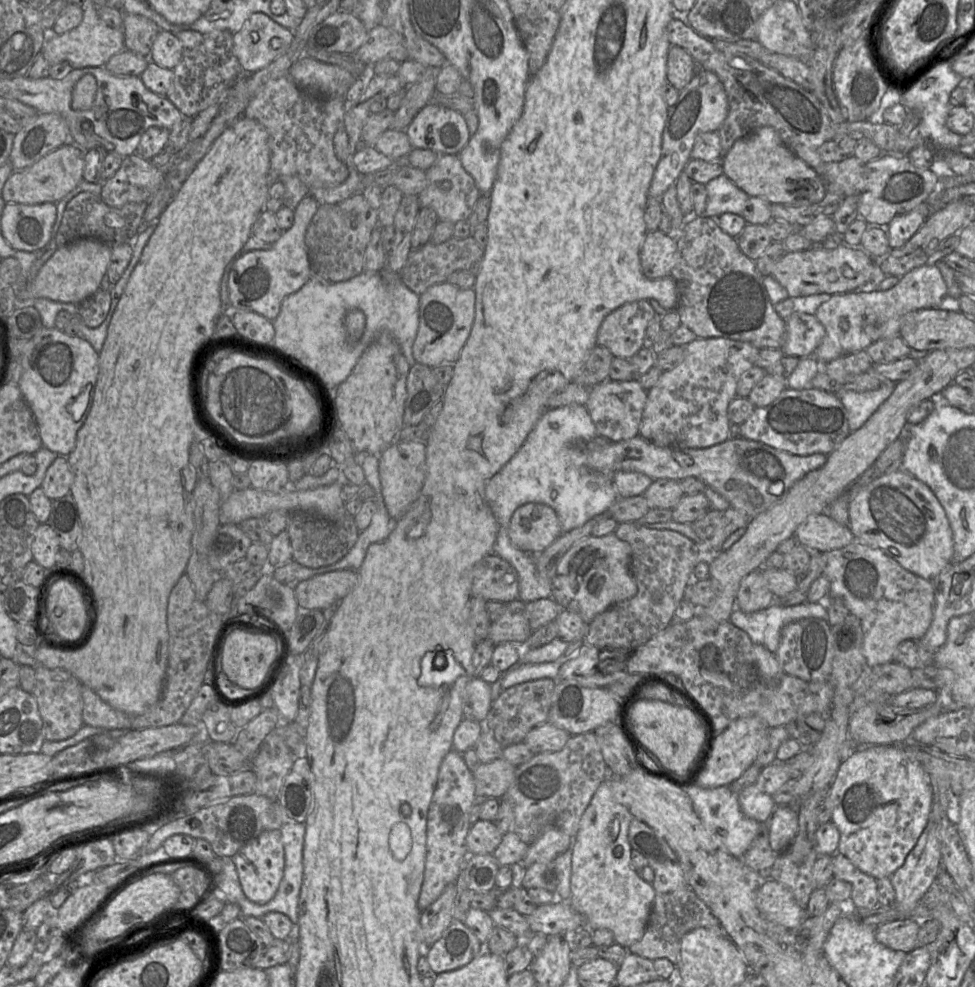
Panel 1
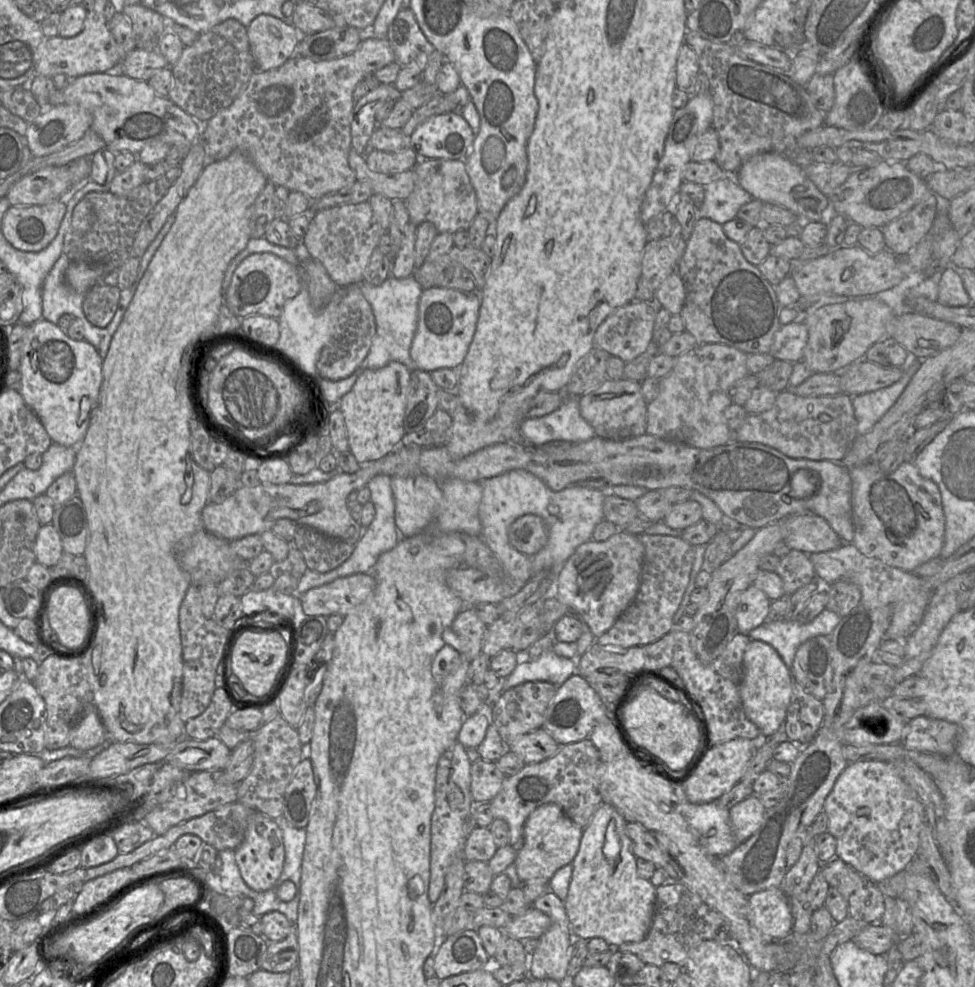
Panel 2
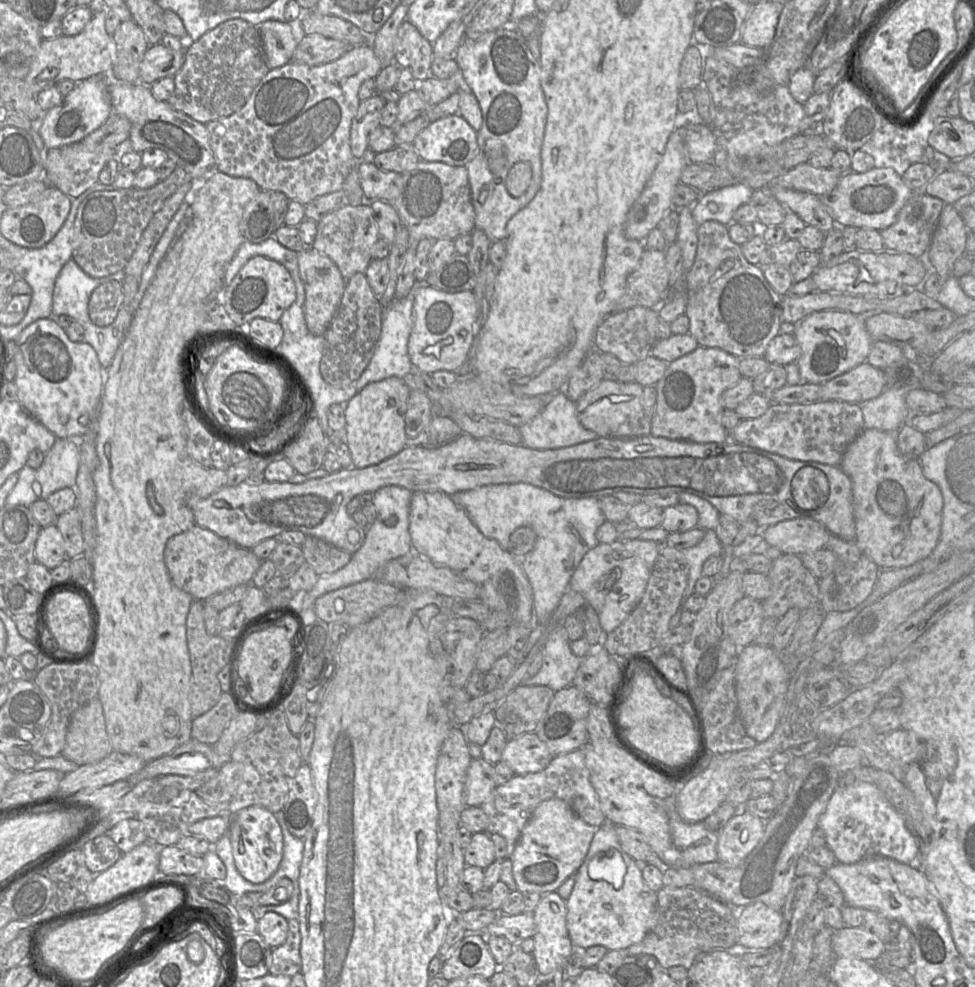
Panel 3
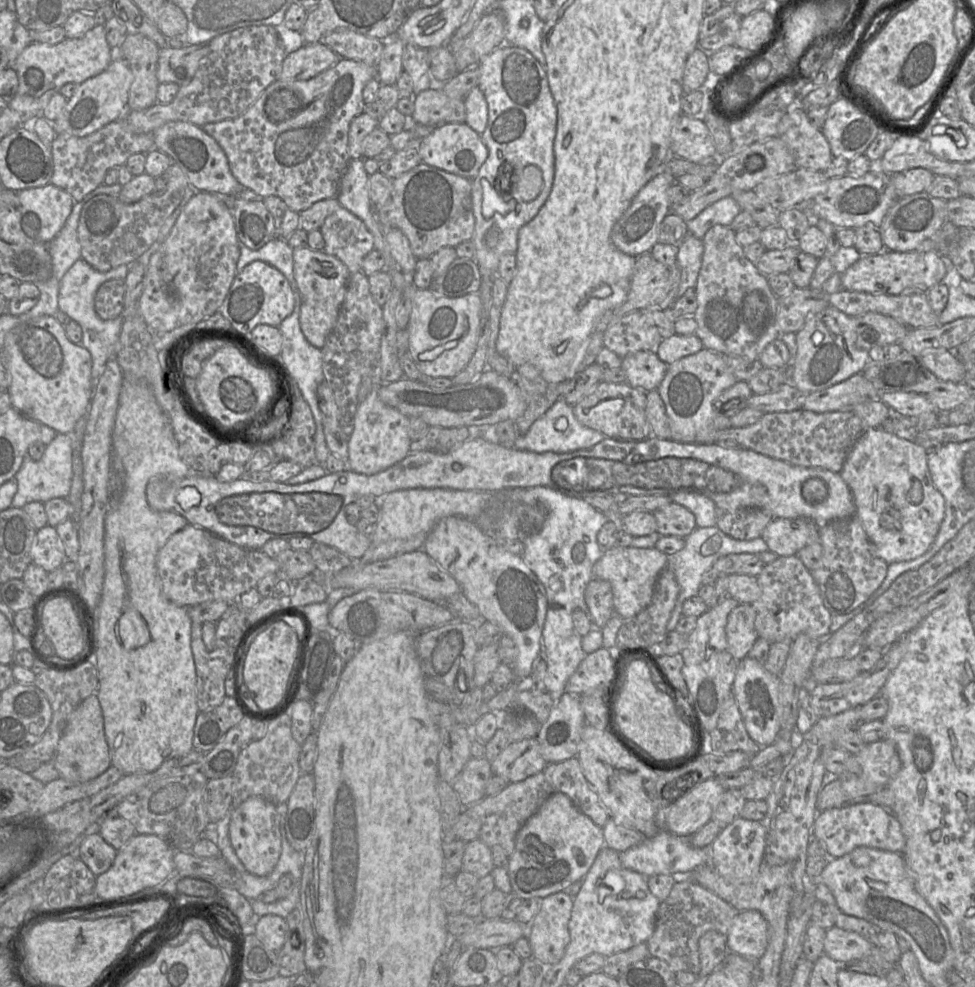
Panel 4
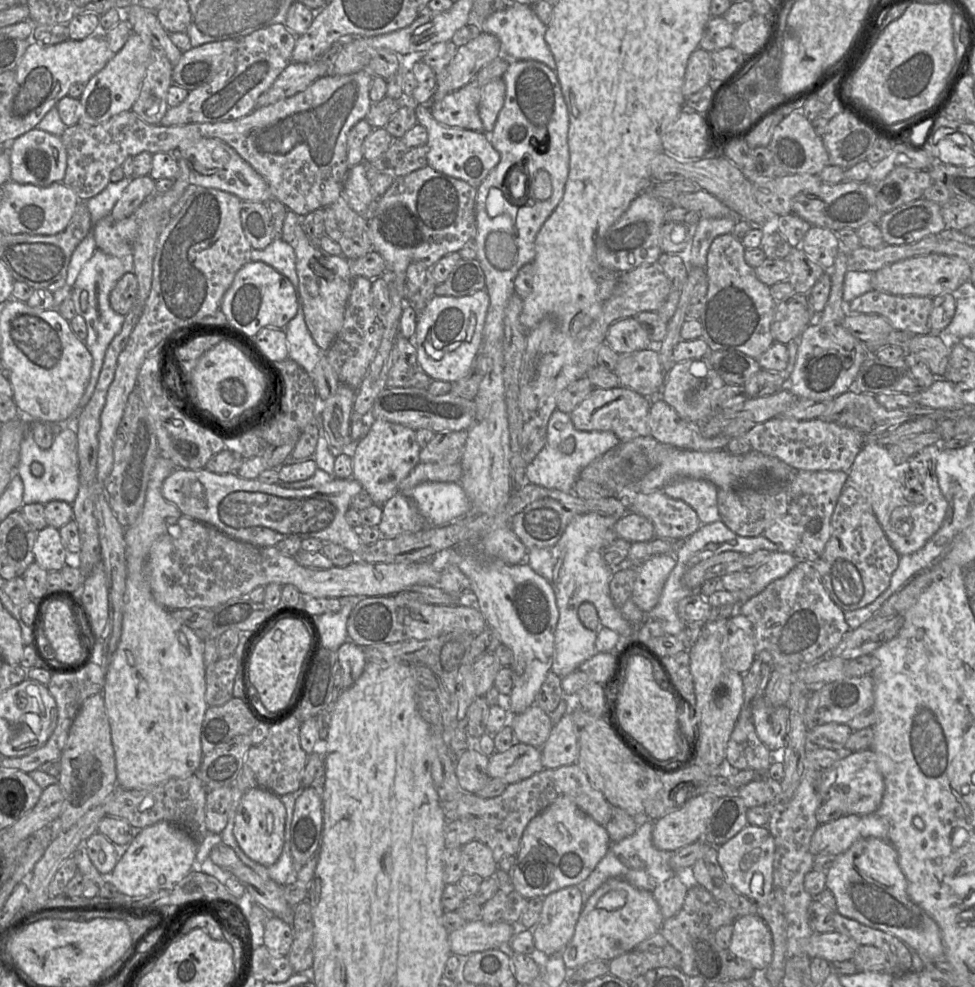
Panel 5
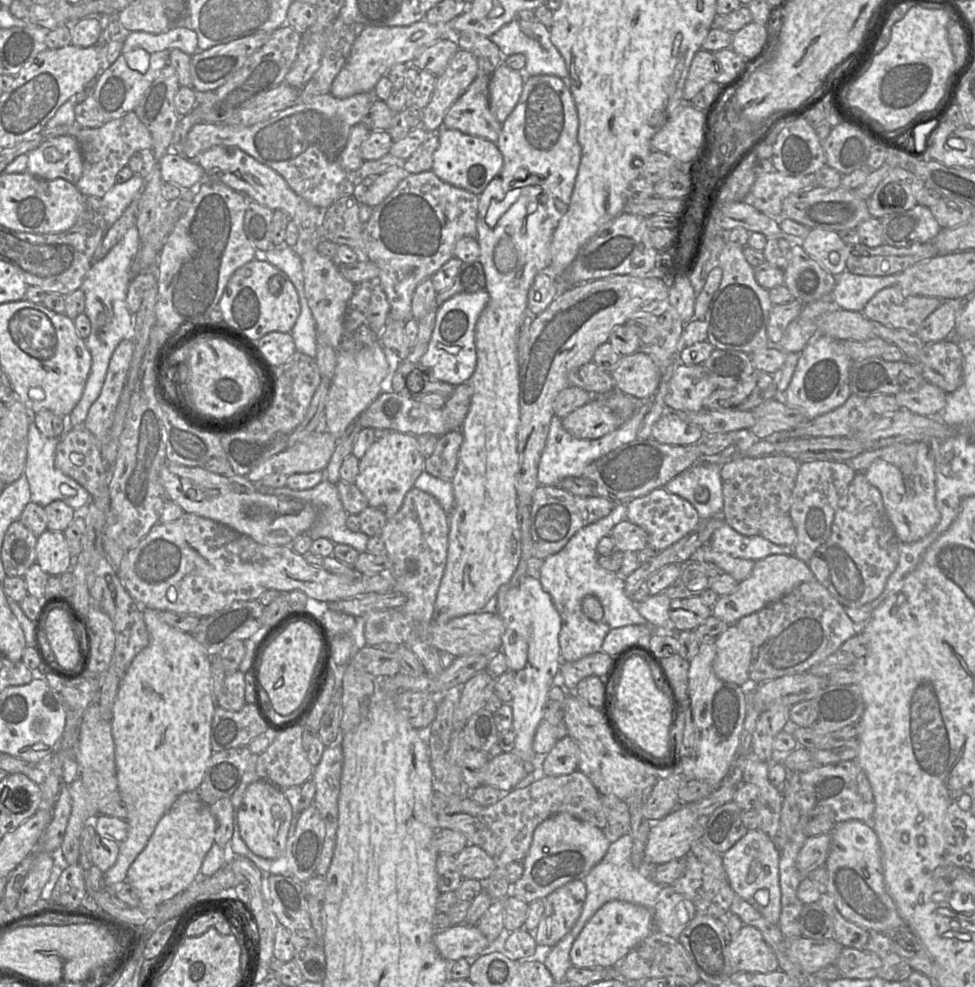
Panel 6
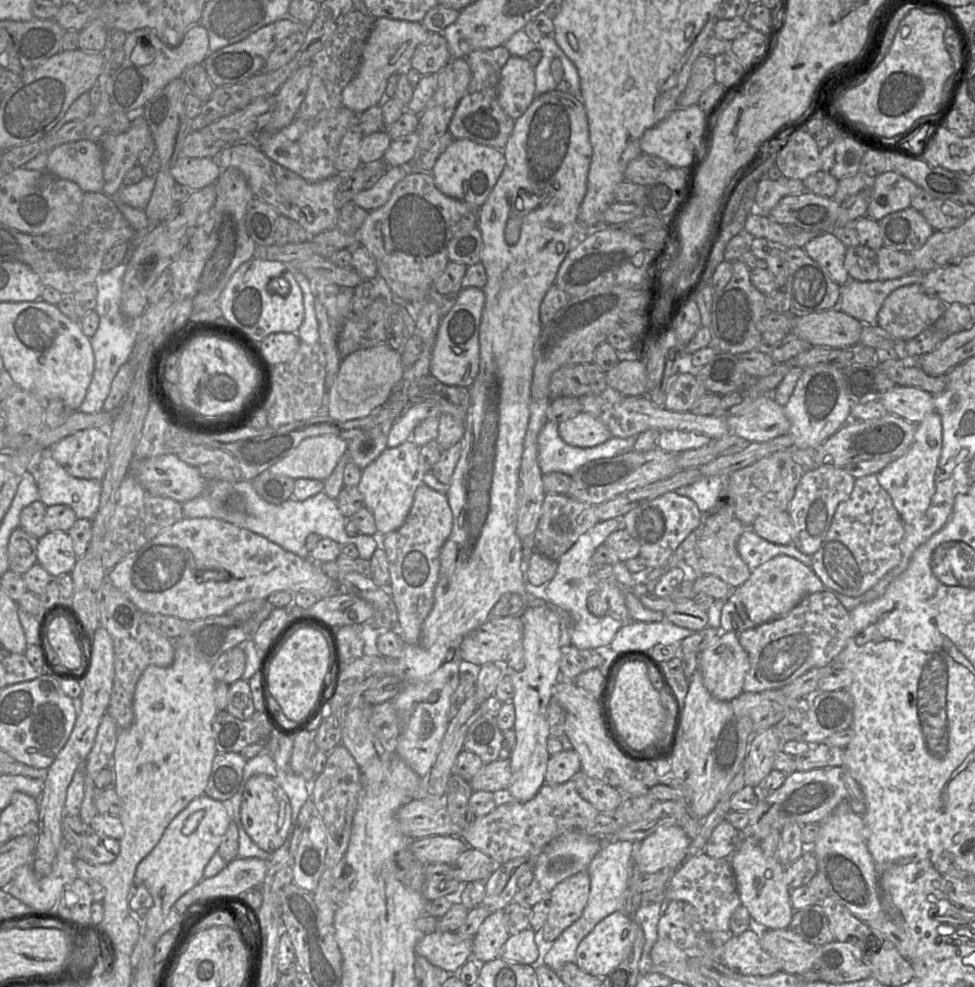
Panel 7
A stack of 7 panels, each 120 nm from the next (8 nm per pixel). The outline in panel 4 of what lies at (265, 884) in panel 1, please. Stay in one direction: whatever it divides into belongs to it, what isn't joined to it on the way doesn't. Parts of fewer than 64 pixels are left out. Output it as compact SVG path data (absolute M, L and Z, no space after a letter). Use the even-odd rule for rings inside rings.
M258 796L246 799L232 813L229 837L237 857L249 873L260 877L270 874L278 863L282 851L276 805Z

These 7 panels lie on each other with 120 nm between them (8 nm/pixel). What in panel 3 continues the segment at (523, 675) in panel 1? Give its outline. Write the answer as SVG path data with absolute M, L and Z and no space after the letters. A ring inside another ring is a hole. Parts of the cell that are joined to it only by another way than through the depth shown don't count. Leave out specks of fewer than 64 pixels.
M563 626L553 629L542 648L541 669L521 685L548 686L557 692L573 684L582 659L572 652L570 642Z

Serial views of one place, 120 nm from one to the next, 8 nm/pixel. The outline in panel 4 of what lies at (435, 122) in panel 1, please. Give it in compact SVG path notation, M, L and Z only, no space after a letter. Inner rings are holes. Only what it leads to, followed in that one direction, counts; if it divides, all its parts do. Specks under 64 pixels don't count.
M465 122L442 123L437 125L425 138L418 142L419 155L422 162L452 174L473 180L488 157L488 149L482 137Z

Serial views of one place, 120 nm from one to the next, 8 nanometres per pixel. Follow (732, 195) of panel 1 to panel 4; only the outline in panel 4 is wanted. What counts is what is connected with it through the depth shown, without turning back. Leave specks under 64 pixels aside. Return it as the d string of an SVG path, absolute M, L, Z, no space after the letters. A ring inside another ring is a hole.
M732 196L721 198L707 206L695 218L686 221L688 232L703 239L705 233L714 225L730 226L741 211L740 206Z

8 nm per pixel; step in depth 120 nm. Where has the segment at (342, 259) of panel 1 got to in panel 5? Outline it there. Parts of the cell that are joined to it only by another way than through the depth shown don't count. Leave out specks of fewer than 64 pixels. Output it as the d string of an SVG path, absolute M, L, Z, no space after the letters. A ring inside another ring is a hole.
M343 196L325 208L324 234L340 245L342 255L349 261L373 250L369 222L356 213Z

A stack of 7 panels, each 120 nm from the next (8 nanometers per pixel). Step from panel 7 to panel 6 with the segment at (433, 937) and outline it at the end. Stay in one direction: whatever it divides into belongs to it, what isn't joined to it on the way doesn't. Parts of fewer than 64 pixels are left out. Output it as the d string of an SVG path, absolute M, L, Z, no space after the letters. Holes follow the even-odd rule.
M470 924L452 925L444 931L437 931L433 942L440 955L449 963L461 958L473 960L491 944L478 925Z

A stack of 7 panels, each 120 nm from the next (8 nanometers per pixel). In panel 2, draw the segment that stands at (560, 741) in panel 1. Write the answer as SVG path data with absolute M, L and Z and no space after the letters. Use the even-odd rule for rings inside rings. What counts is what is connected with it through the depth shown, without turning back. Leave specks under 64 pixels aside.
M539 728L519 737L506 750L511 750L525 764L535 764L554 756L560 747L544 728Z

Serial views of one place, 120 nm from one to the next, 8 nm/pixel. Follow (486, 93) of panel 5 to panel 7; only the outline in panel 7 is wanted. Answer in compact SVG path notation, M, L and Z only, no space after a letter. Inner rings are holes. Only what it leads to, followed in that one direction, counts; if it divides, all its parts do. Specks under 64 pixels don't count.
M510 56L501 70L498 102L514 120L524 114L535 98L534 69L525 57Z

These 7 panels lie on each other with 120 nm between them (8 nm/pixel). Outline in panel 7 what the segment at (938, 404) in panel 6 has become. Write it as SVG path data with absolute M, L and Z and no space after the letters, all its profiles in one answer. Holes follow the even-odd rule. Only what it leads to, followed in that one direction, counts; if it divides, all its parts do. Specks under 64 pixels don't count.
M895 385L881 397L880 401L887 413L917 425L935 411L933 399L932 394L922 389Z

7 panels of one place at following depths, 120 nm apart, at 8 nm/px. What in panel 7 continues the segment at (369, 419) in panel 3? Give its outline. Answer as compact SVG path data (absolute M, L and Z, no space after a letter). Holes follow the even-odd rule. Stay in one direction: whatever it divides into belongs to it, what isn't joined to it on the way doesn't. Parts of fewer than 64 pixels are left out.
M411 439L397 447L387 447L372 463L362 469L357 488L364 497L365 507L374 516L379 536L397 530L404 523L425 473L419 461L419 447Z

